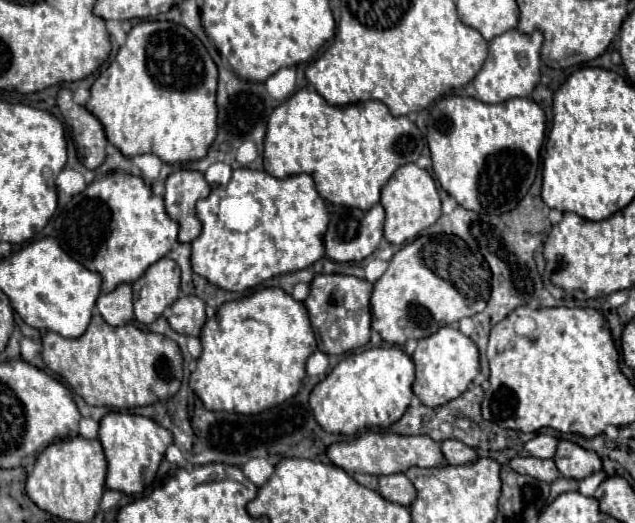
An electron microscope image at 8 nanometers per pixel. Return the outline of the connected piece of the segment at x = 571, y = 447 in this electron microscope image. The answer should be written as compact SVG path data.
M559 441L557 453L553 457L559 473L571 479L583 479L591 473L601 471L601 459L595 451L587 451L571 441Z

